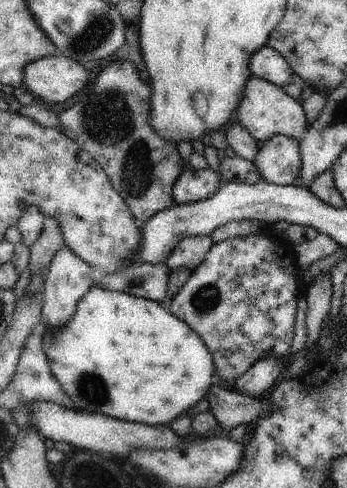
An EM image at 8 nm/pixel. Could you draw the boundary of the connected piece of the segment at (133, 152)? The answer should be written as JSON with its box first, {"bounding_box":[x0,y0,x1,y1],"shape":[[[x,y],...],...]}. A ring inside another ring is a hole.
{"bounding_box":[57,60,187,225],"shape":[[[114,60],[99,72],[93,83],[76,94],[80,97],[77,104],[58,114],[57,126],[104,168],[111,184],[141,225],[154,214],[175,206],[173,185],[187,168],[176,142],[163,138],[149,122],[151,94],[151,84],[139,78],[133,62]]]}

